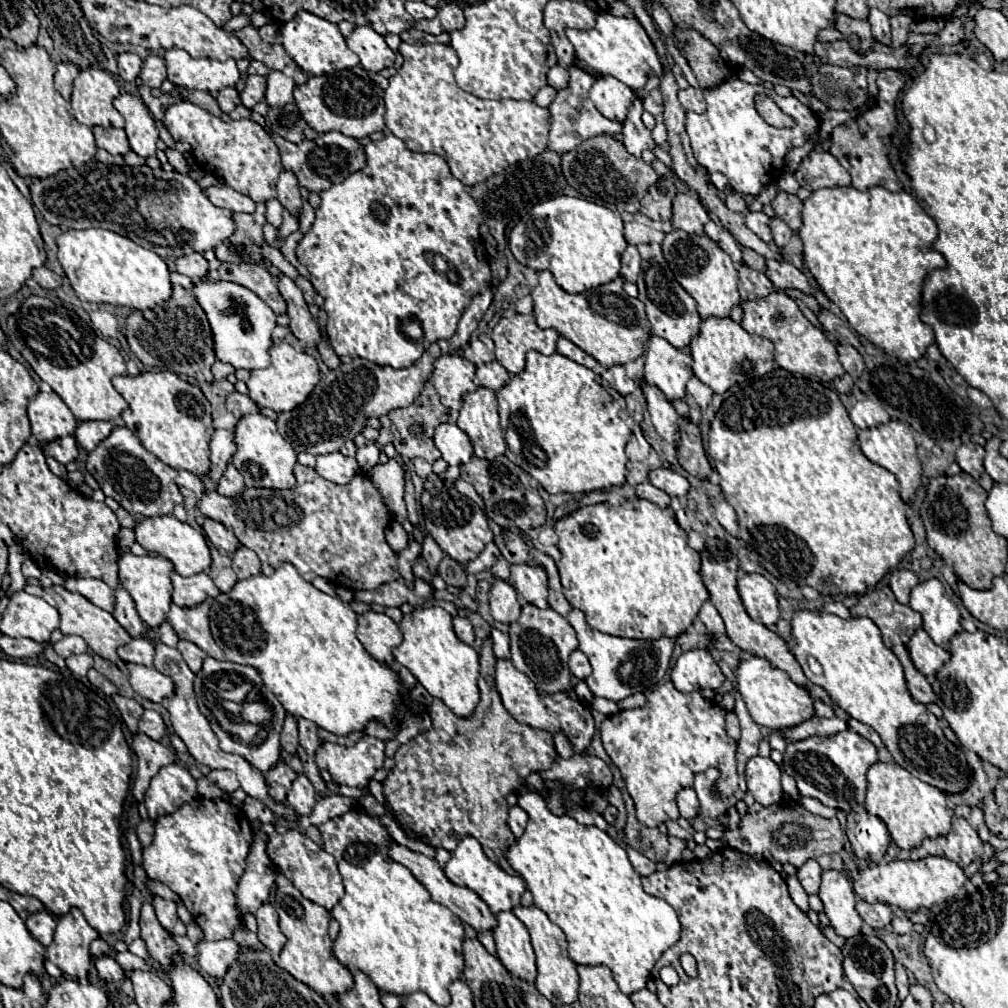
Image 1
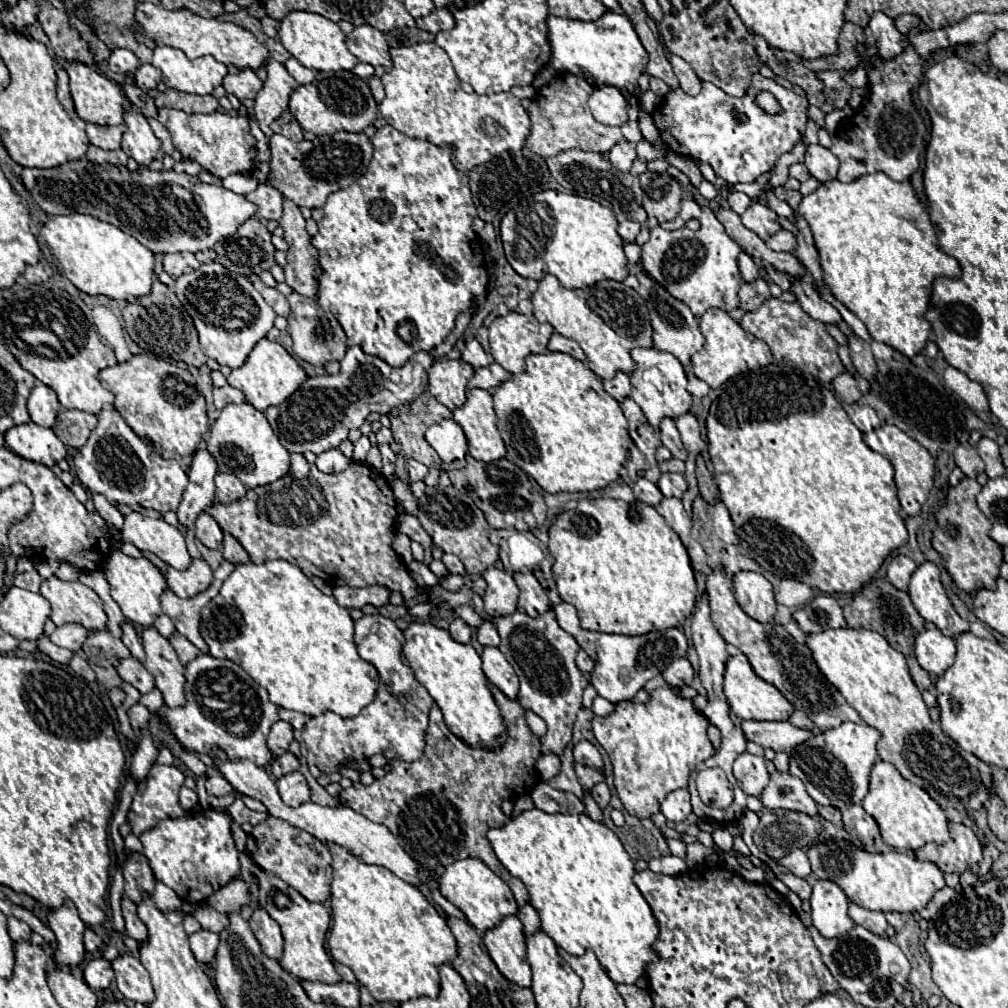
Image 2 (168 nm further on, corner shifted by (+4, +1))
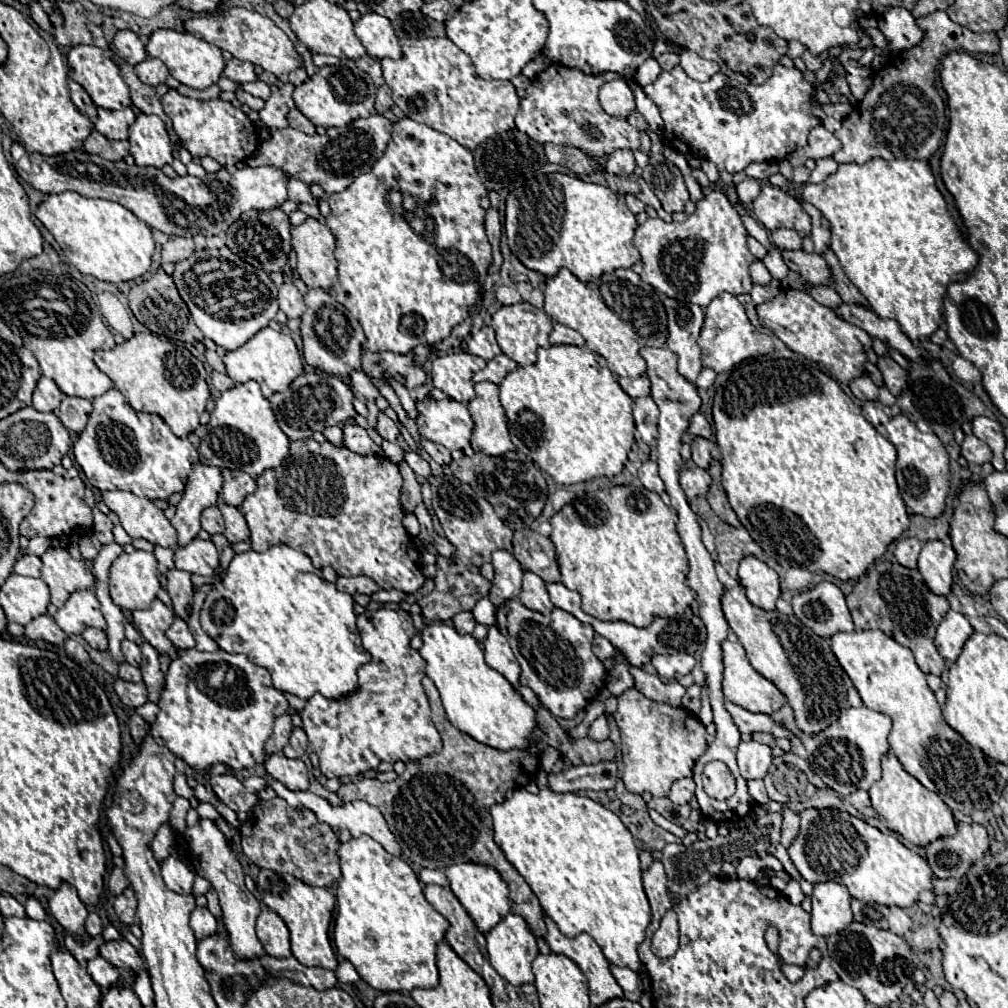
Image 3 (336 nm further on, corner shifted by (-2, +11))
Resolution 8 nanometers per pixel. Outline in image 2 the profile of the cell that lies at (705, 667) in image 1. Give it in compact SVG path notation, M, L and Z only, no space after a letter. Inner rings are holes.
M686 657L674 661L664 673L664 679L668 681L670 687L678 687L682 689L684 685L690 685L692 679L694 679L694 667L690 665L690 661Z

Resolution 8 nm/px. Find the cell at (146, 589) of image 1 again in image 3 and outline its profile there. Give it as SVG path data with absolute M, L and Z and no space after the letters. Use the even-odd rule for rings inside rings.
M134 551L118 555L110 565L110 597L126 611L148 609L160 591L154 553Z

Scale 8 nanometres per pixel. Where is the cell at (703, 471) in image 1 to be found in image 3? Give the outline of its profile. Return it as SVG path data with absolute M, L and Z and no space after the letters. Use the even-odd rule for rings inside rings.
M712 461L712 465L710 465L708 471L710 471L710 475L712 475L712 489L708 491L708 503L710 503L712 511L714 511L724 523L728 523L730 527L740 527L740 521L738 521L736 513L732 511L732 507L730 507L730 503L728 503L728 499L726 499L726 491L724 491L724 487L722 487L722 483L720 483L720 473L722 473L720 461Z

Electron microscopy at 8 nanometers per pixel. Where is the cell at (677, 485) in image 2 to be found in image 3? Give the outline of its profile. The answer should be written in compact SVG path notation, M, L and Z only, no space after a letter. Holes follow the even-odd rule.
M682 467L680 471L680 485L684 489L684 493L688 495L688 499L692 497L704 497L712 485L712 477L708 471L694 467L694 469L686 469Z

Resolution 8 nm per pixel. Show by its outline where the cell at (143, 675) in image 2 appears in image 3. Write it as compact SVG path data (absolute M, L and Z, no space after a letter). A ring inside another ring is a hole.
M128 639L122 641L122 655L124 659L130 663L130 665L136 665L140 667L142 665L142 655L140 655L140 647Z

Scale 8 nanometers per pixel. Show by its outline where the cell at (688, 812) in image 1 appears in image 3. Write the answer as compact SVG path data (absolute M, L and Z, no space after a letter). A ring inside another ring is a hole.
M686 777L686 779L674 781L674 785L672 785L668 797L670 797L672 803L684 805L684 803L688 803L688 801L692 799L692 795L694 795L694 781L692 781L690 777Z

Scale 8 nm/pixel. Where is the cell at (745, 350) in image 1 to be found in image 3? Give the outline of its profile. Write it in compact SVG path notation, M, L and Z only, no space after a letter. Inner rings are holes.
M720 293L706 309L704 327L698 337L698 345L702 349L702 363L704 367L710 367L716 373L728 371L734 365L738 365L744 359L766 355L774 351L774 341L766 333L758 331L746 317L746 309L740 305L740 301L730 293Z

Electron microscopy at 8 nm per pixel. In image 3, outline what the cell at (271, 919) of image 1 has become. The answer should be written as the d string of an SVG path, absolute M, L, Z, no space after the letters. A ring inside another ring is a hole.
M262 907L258 923L256 923L256 935L264 947L264 951L270 957L286 959L292 955L290 951L290 933L284 921L272 913L268 907Z

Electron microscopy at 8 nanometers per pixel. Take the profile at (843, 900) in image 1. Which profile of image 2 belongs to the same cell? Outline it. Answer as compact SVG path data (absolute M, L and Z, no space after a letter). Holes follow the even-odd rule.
M814 879L810 905L812 925L822 937L842 937L854 927L854 921L848 917L848 897L834 881Z

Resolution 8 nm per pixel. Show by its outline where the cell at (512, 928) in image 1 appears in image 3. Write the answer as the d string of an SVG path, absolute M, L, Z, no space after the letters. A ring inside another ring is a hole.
M510 913L508 917L504 917L494 929L490 929L486 933L486 941L488 941L488 955L490 955L490 963L494 965L494 969L512 985L524 985L524 983L534 983L534 973L532 973L532 961L538 955L538 945L536 945L536 937L528 931L526 921L520 915Z

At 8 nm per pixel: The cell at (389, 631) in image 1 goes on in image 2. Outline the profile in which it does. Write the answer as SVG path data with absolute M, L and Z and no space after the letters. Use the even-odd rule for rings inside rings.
M362 615L356 621L354 641L358 645L358 655L372 663L380 675L380 687L376 699L360 711L358 717L342 719L334 713L324 713L320 717L310 717L302 729L304 743L308 747L308 765L316 765L322 773L338 771L342 761L352 761L360 757L372 757L376 753L388 759L414 761L422 757L424 735L428 727L428 713L434 699L428 691L414 679L414 671L404 665L400 647L404 643L402 631L396 623L382 615Z

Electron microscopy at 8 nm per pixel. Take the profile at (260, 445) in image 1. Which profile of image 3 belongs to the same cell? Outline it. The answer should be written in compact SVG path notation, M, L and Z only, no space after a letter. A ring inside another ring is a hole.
M256 381L236 383L216 401L206 435L200 439L200 461L220 469L244 469L250 477L258 477L266 469L276 469L288 457L290 441L276 423L268 399L262 395Z

